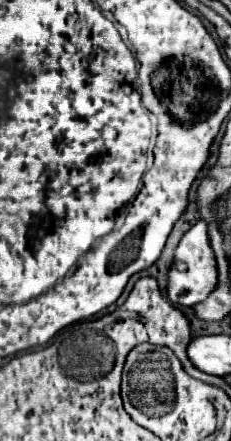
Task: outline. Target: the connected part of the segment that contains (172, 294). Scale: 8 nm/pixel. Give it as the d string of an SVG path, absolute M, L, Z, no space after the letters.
M197 221L179 241L173 257L173 265L169 269L167 277L167 297L173 305L183 305L191 307L199 301L205 301L207 293L215 287L215 255L213 249L209 247L209 237L207 237L207 225L203 221Z

